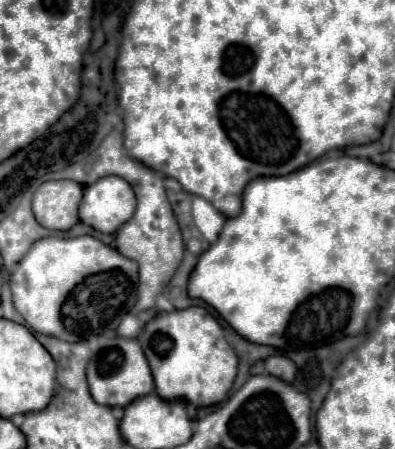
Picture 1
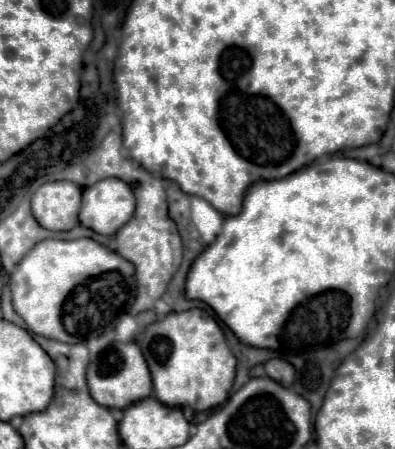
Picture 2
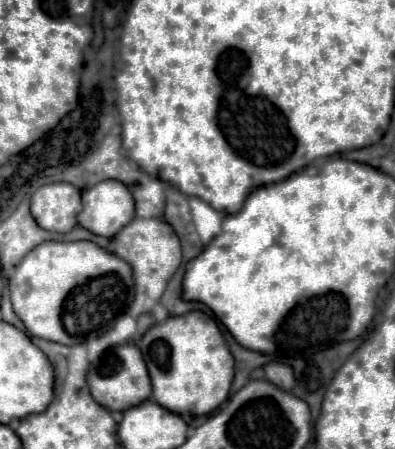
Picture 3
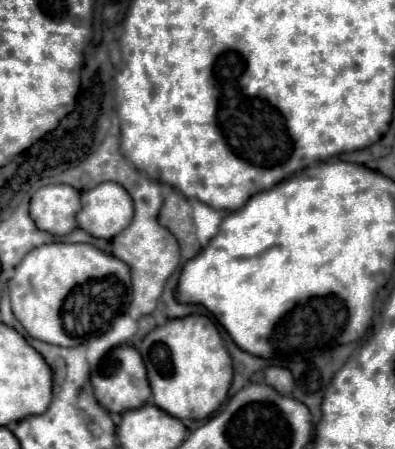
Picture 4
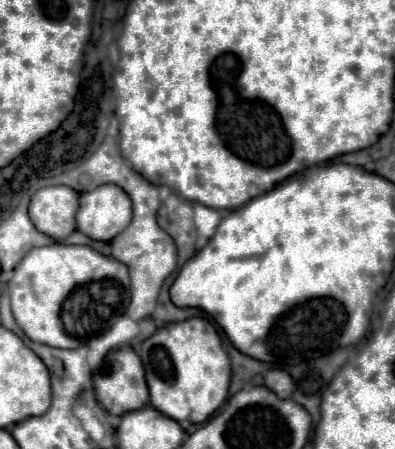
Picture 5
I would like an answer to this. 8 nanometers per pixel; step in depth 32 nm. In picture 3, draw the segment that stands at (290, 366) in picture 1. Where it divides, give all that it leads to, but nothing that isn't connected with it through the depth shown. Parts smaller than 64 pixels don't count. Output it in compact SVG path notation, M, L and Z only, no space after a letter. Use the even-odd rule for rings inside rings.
M270 362L270 364L264 366L264 372L266 372L266 380L270 384L276 384L276 388L280 388L284 392L292 390L292 386L294 386L294 374L292 374L290 366Z

